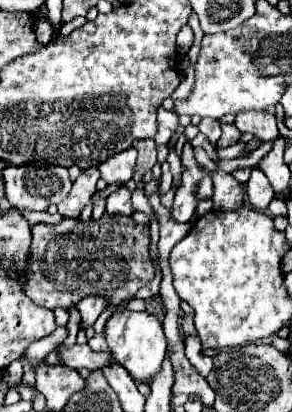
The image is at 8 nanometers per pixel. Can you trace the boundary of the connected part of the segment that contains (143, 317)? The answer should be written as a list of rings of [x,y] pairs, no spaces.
[[[123,307],[107,319],[105,339],[107,339],[107,345],[109,345],[115,361],[119,365],[123,365],[133,379],[149,383],[161,371],[161,363],[167,355],[167,341],[163,335],[163,325],[155,315],[151,315],[147,311],[137,313],[137,311]]]

